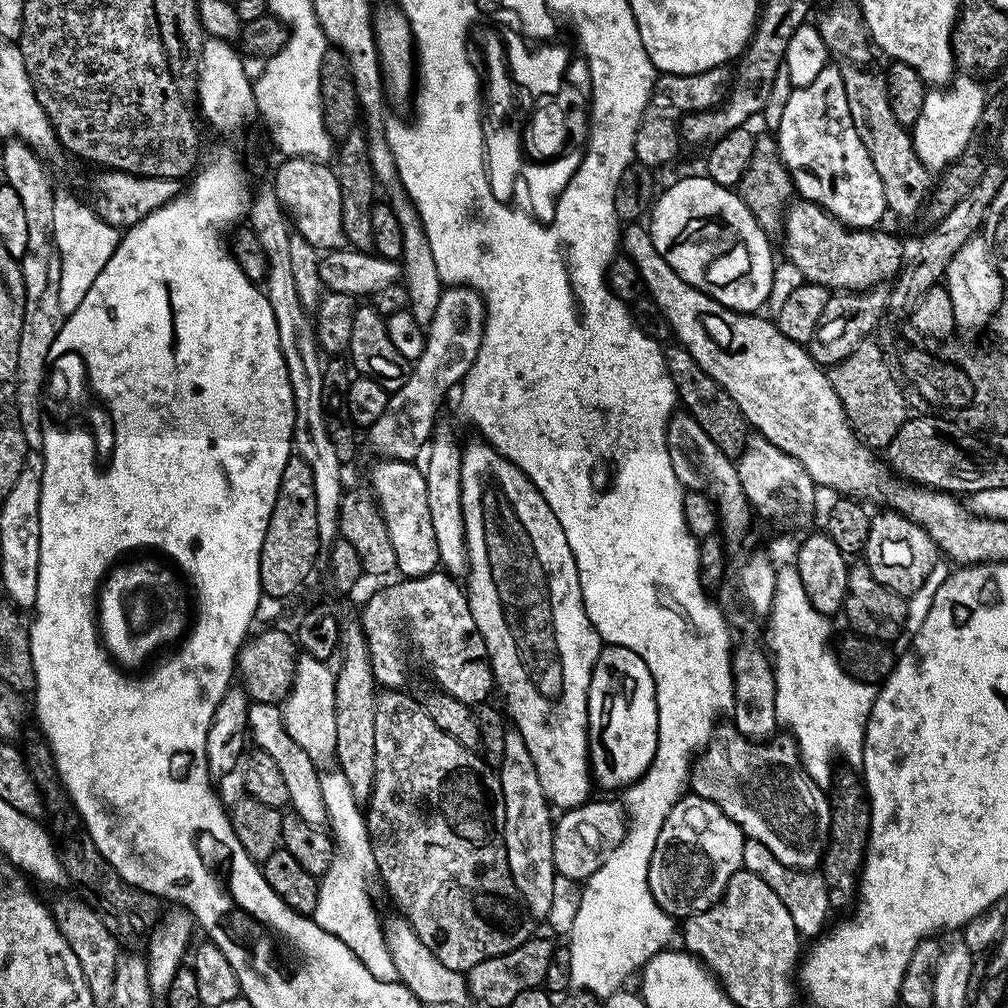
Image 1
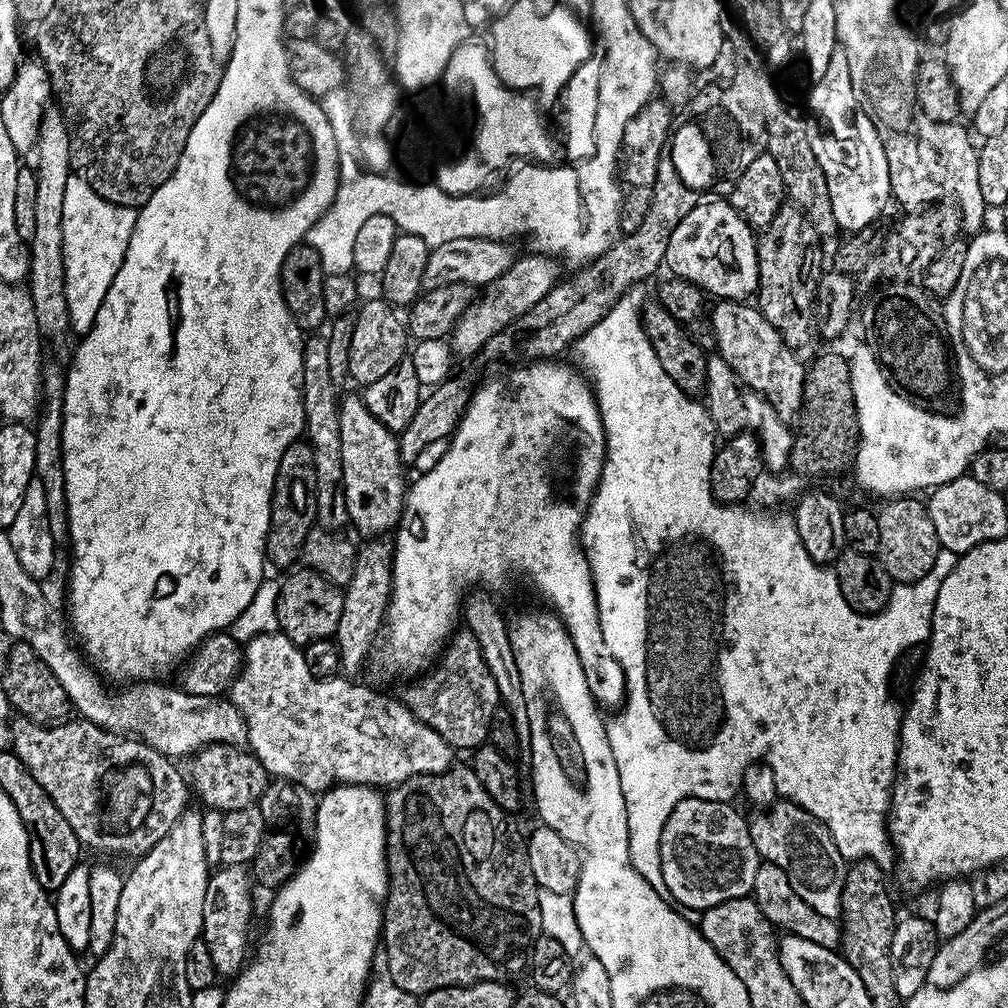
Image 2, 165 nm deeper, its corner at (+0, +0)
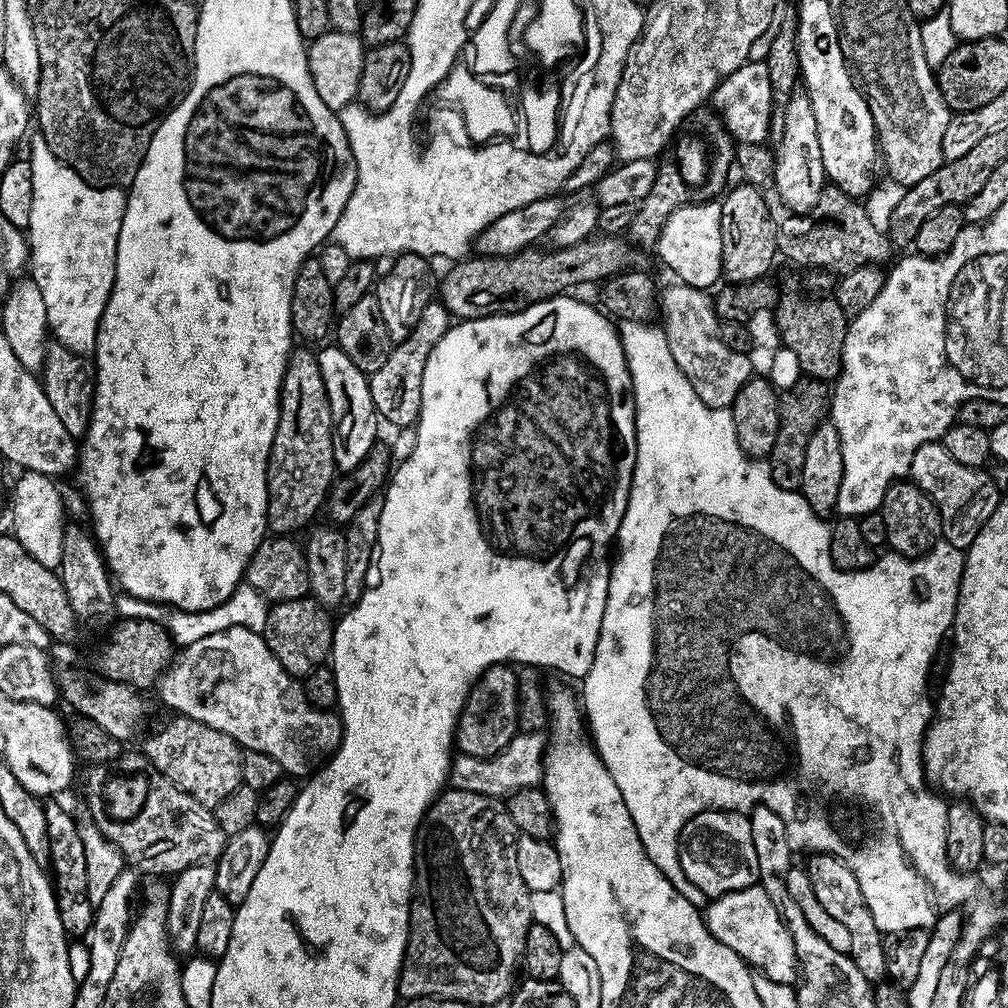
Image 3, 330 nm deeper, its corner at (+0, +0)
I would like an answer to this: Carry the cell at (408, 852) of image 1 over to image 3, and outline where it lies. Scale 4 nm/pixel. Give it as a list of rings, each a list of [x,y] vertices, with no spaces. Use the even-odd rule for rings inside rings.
[[[449,787],[428,807],[416,831],[416,883],[398,989],[404,1000],[437,996],[480,1006],[496,1004],[513,991],[527,930],[534,923],[532,892],[518,870],[517,835],[507,807],[494,796]]]

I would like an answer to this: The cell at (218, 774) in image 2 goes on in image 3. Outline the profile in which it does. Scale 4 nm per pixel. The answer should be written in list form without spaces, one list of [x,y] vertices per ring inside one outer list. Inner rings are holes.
[[[177,715],[161,732],[156,732],[142,745],[142,751],[149,762],[163,776],[170,778],[186,794],[190,794],[199,804],[215,809],[226,794],[230,794],[243,781],[242,762],[244,752],[234,738],[222,734],[197,720]]]

